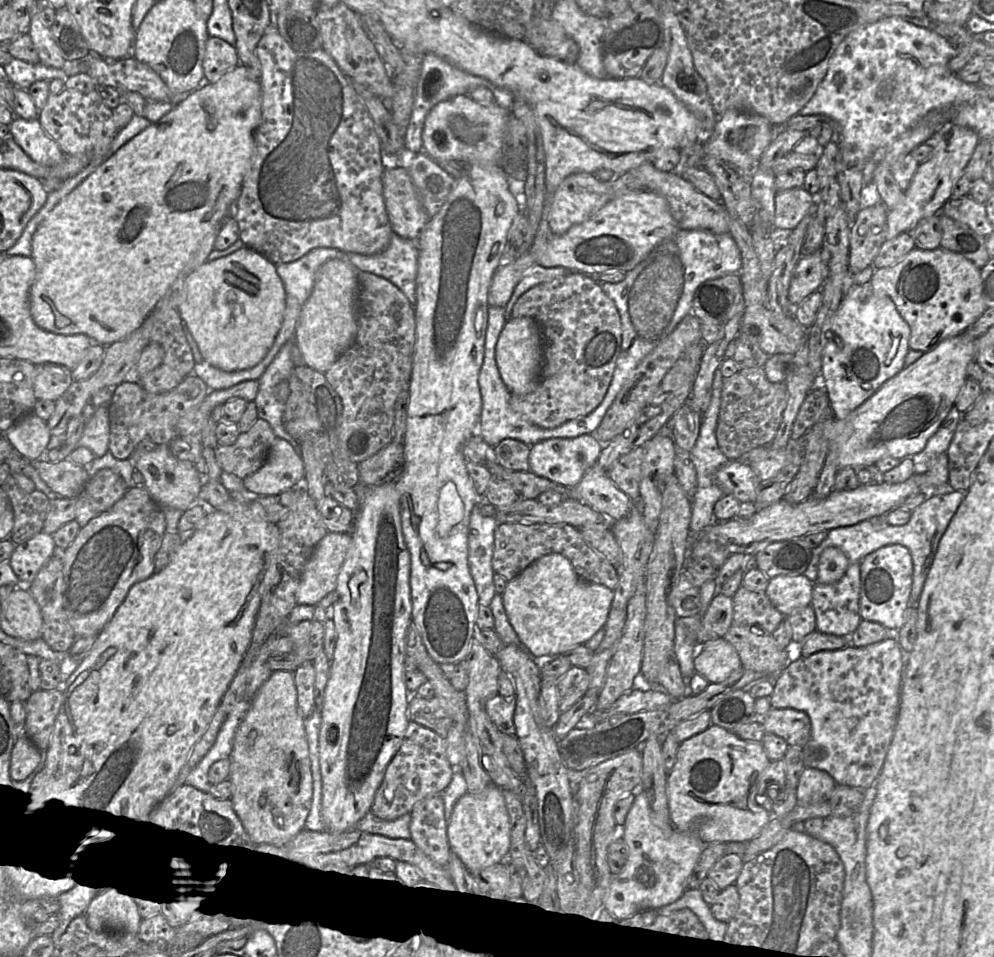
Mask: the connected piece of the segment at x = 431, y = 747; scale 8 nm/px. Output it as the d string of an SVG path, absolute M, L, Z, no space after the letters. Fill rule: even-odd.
M409 722L398 751L386 767L370 813L386 821L410 814L420 800L440 795L450 783L452 774L453 768L446 758L446 740L426 727Z

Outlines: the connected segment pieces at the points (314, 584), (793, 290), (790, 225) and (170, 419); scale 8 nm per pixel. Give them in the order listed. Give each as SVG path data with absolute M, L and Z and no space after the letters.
M328 532L306 562L295 593L297 604L315 605L335 591L337 576L346 558L350 533Z
M821 248L810 255L801 255L790 282L788 298L791 304L797 306L812 292L821 289L828 276L829 267L828 263L823 260Z
M802 187L777 191L774 200L776 229L794 229L816 205L816 197Z
M194 374L188 375L176 388L162 394L153 394L145 390L139 381L133 378L114 387L113 398L109 404L109 452L119 460L129 459L137 444L144 439L152 440L156 445L167 445L177 437L177 421L192 408L200 404L210 389L205 382Z

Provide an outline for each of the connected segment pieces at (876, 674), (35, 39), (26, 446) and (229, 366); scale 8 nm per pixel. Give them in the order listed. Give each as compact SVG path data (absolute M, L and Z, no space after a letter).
M891 637L864 647L854 647L847 644L841 649L820 651L804 658L796 655L795 652L791 652L788 664L774 678L774 689L770 696L770 703L772 707L771 709L794 709L805 712L809 716L811 721L811 737L809 741L802 747L804 766L827 772L833 778L836 784L846 785L863 791L869 787L873 787L880 773L894 732L899 706L899 693L903 668L904 652L900 648L898 641Z
M37 11L31 16L28 35L35 46L42 65L53 68L64 66L65 60L59 53L50 29L42 23Z
M33 411L24 415L4 434L12 447L29 460L37 460L44 451L50 451L46 449L51 439L47 421L38 417Z
M244 247L239 251L212 261L206 261L185 281L178 312L193 336L205 361L226 372L250 369L268 354L281 328L286 293L276 264L259 252Z

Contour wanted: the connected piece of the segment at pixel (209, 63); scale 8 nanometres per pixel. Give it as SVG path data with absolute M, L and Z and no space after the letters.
M208 37L203 56L203 74L206 83L217 82L225 73L239 64L233 45L217 37Z

